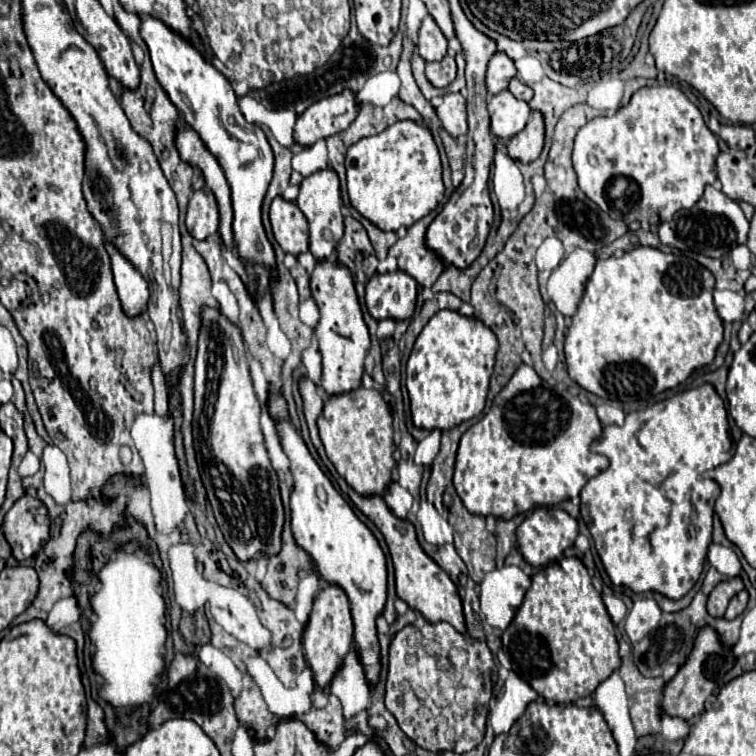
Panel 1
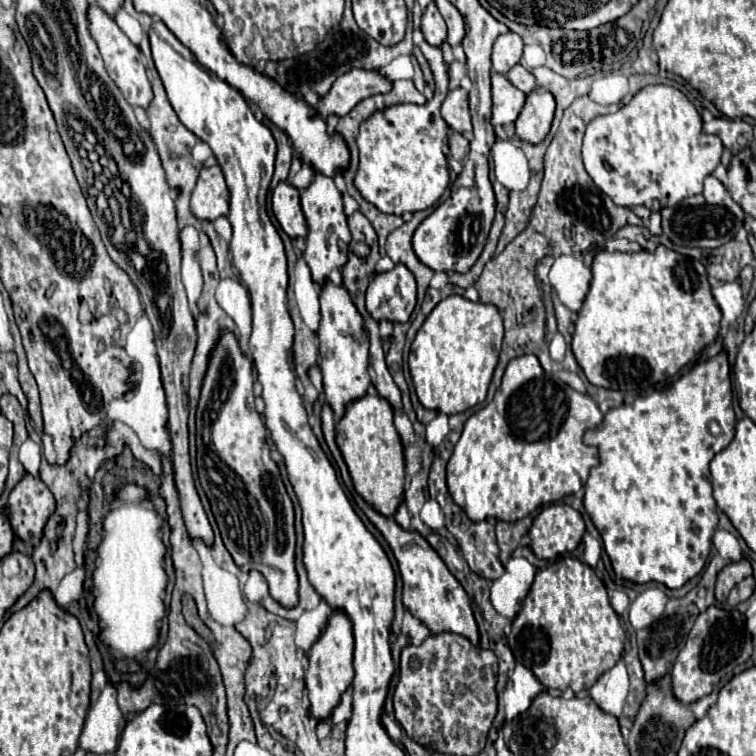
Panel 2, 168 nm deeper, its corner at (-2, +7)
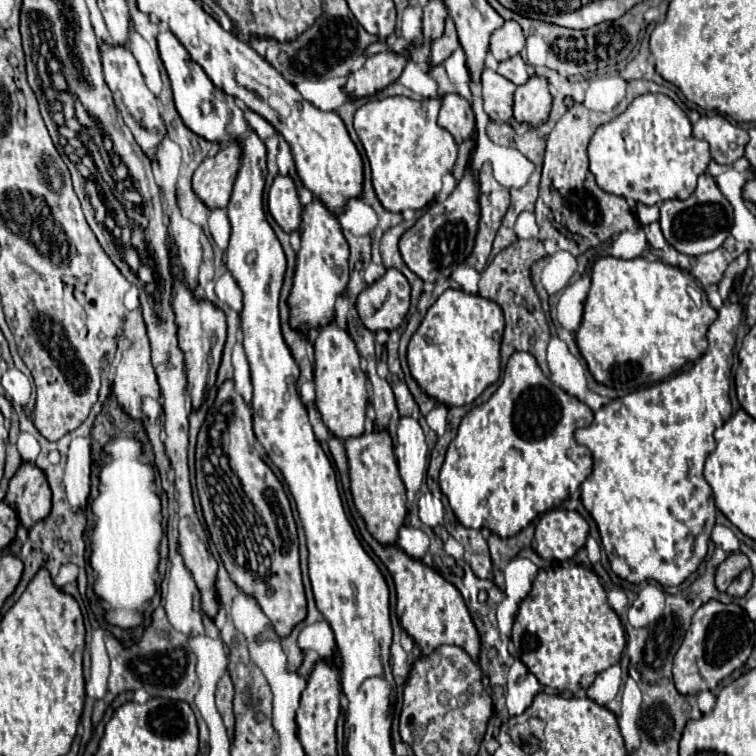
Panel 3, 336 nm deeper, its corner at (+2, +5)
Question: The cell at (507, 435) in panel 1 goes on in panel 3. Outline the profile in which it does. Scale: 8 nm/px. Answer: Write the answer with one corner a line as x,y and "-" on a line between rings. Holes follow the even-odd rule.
528,352
510,356
504,380
488,402
472,408
460,422
440,470
440,488
466,528
490,528
498,536
514,536
540,514
560,506
592,472
592,454
576,444
574,430
590,426
594,412
578,398
550,382

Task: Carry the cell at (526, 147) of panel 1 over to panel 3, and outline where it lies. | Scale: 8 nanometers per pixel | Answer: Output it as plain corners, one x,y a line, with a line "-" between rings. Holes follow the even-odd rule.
532,76
524,86
516,88
514,94
514,118
530,128
538,128
550,116
552,94
548,92
546,78

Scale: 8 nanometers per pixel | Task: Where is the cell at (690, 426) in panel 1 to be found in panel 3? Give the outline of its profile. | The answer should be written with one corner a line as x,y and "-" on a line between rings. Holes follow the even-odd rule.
734,292
726,300
726,308
720,308
718,320
708,330
708,350
690,370
666,378
650,388
626,394
624,398
616,398
596,412
592,426
576,430
576,440
588,446
594,458
594,470
582,484
582,504
600,530
612,572
632,584
656,580
662,586
678,586
696,572
708,552
716,506
702,468
706,456
716,448
714,430
732,414
728,392
734,356
732,350
740,318
742,308
738,304
738,292

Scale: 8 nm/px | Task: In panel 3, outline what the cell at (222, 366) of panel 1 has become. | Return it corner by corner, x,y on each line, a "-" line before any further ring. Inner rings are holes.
232,378
224,380
198,432
196,488
204,510
206,526
210,530
210,536
218,548
218,554
230,578
238,584
238,588
242,588
246,594
258,600
264,614
276,628
278,636
288,636
290,630
306,618
306,596
304,596
304,586
300,576
296,522
280,480
274,476
270,466
254,450
254,444
256,444
256,436
252,430
252,410
244,402
242,394
236,390
234,380

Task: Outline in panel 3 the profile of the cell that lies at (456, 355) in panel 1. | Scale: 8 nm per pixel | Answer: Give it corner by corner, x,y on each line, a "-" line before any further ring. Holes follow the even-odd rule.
446,290
426,312
408,344
408,368
422,392
440,404
472,404
500,376
500,342
504,316
492,300

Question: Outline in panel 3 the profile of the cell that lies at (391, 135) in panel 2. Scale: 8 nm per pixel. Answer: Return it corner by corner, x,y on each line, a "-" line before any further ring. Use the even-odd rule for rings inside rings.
394,96
366,102
354,116
354,130
364,146
372,168
372,186
376,198
388,212
406,208
422,210
440,194
442,176
452,172
456,160
456,142
448,130
438,126
440,100
410,100

